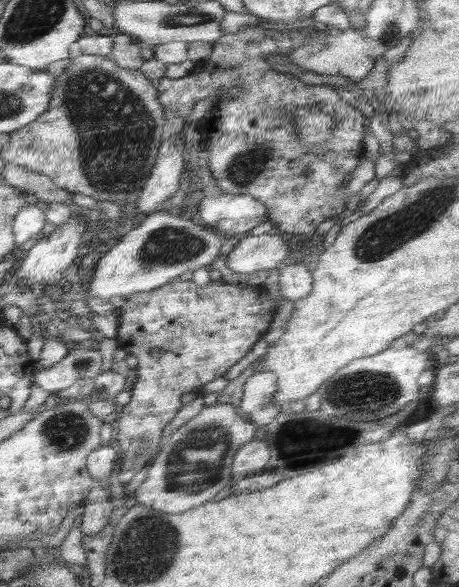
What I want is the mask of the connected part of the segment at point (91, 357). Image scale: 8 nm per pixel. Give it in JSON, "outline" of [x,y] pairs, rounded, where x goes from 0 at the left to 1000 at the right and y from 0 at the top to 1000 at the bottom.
{"outline":[[[155,588],[146,606],[111,627],[85,629],[78,634],[76,654],[113,671],[155,659],[179,646],[209,647],[222,632],[224,613],[216,596],[183,596]]]}

